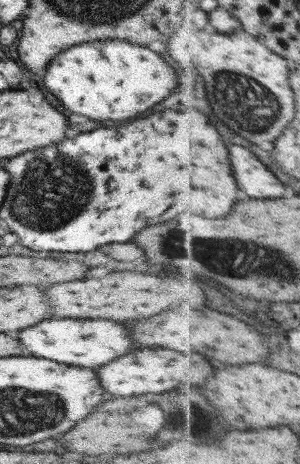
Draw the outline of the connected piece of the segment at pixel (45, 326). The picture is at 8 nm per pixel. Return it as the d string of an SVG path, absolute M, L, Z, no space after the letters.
M50 319L40 321L34 327L26 327L18 331L18 343L24 347L30 357L44 357L64 365L76 367L96 367L104 365L120 355L124 355L130 347L130 339L124 333L122 325L104 321L104 319Z

